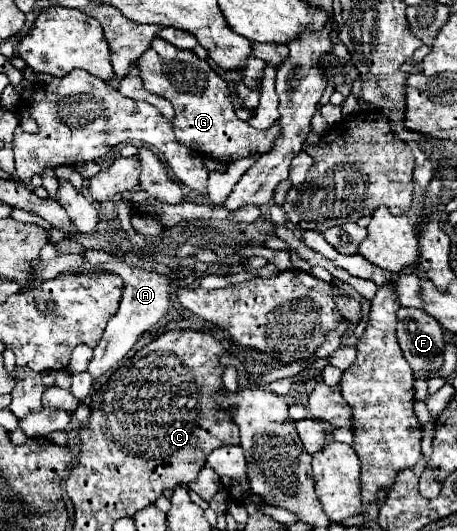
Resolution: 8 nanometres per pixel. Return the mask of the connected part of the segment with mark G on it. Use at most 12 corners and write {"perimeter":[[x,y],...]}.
{"perimeter":[[158,36],[136,60],[146,90],[172,102],[174,134],[234,162],[272,148],[278,122],[238,120],[228,84]]}

